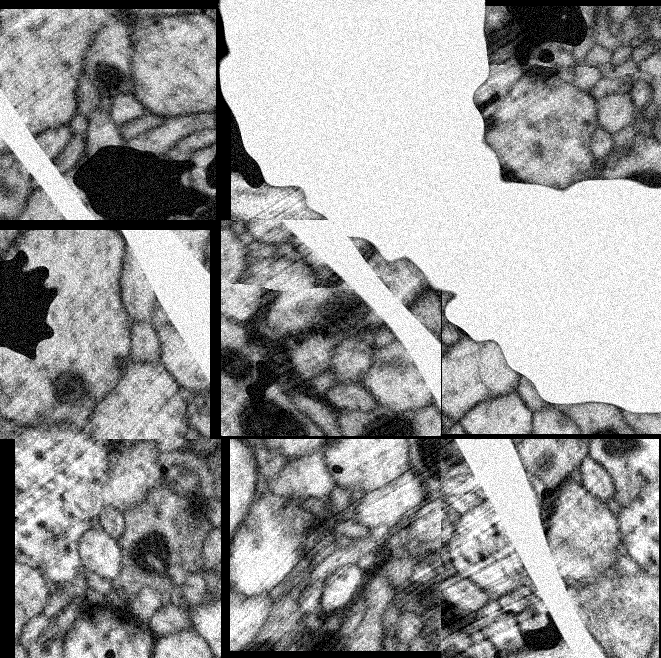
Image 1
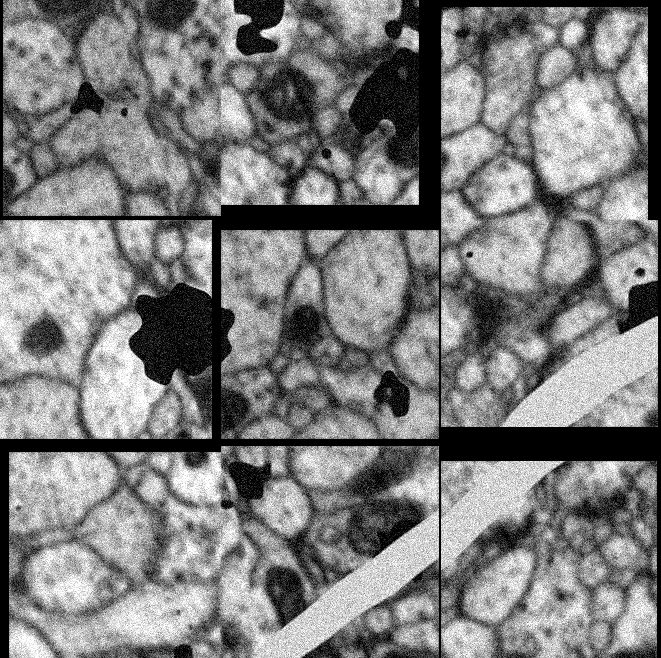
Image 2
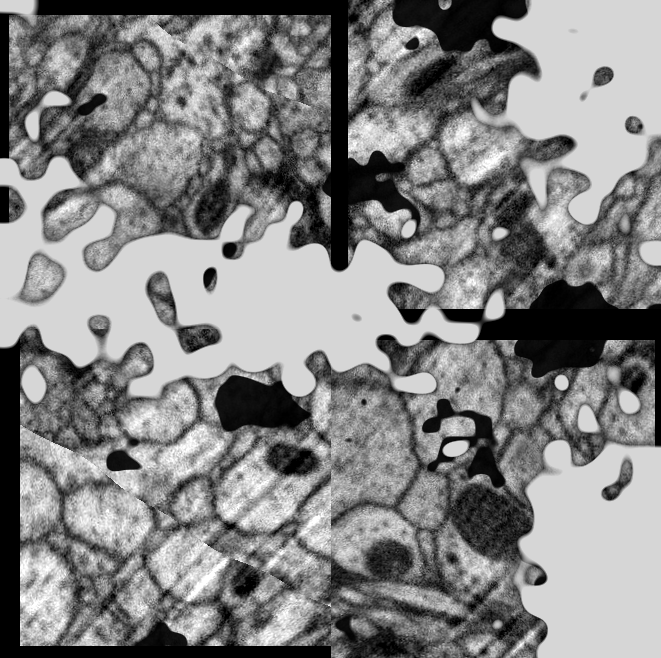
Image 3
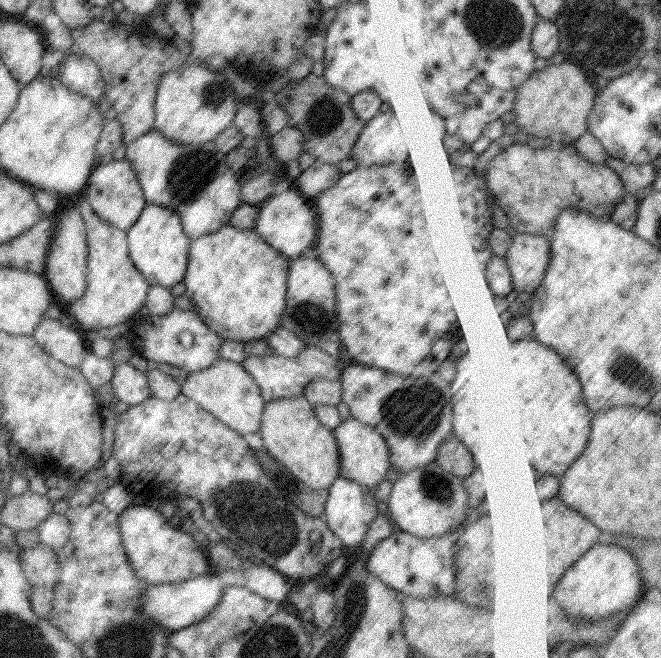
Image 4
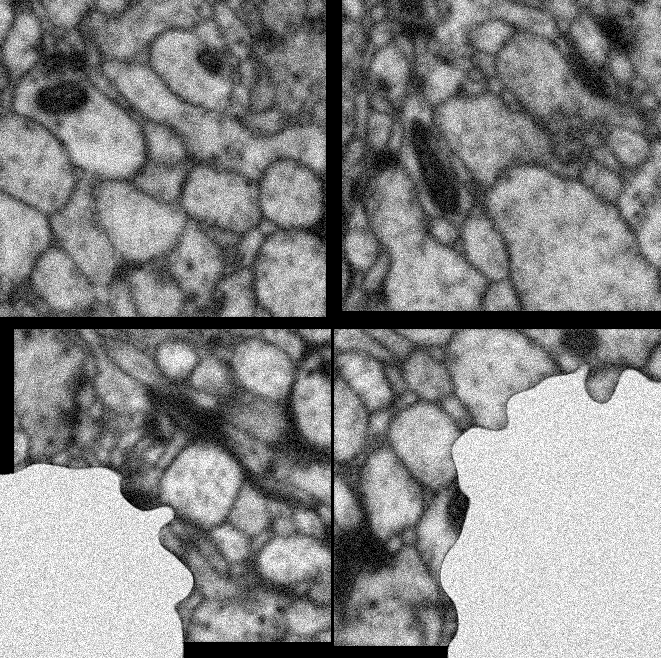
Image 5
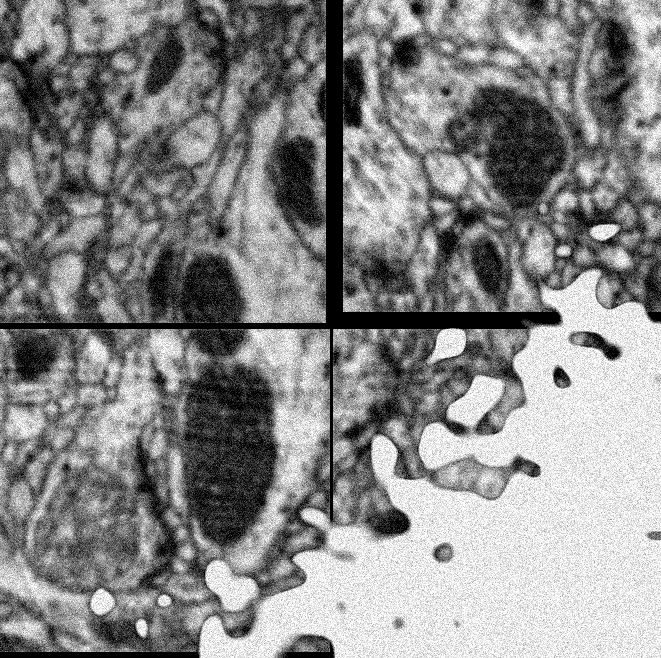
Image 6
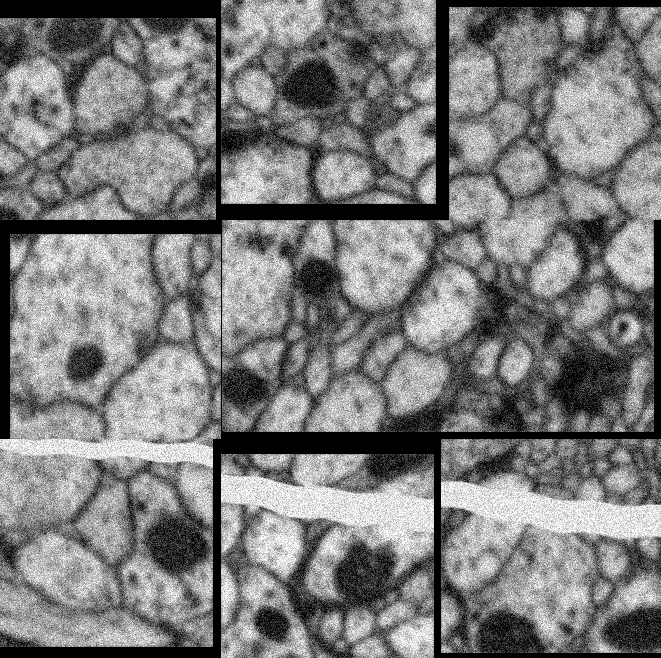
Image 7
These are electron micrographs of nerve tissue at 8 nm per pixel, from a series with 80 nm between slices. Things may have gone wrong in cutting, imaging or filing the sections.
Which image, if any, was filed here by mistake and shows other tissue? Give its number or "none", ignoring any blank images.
6

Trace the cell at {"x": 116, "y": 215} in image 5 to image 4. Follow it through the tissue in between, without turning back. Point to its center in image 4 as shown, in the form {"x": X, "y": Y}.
{"x": 115, "y": 288}

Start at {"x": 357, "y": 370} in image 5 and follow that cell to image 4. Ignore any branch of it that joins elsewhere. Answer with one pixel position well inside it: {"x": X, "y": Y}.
{"x": 363, "y": 457}

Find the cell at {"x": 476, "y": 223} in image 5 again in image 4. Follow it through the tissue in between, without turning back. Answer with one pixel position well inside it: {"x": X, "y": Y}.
{"x": 528, "y": 257}

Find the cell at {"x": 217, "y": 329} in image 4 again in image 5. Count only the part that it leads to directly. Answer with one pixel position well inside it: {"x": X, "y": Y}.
{"x": 293, "y": 275}

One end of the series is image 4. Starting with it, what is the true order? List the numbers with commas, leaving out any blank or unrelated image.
4, 2, 7, 1, 3, 5

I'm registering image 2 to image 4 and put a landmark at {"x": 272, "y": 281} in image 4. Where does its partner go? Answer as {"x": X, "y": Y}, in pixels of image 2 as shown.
{"x": 334, "y": 283}

